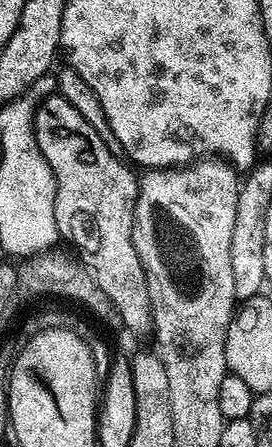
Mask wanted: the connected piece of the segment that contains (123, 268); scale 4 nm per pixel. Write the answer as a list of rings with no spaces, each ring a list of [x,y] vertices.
[[[52,91],[49,97],[41,99],[34,128],[36,142],[46,163],[50,163],[56,184],[54,219],[57,234],[76,248],[75,256],[88,269],[98,287],[113,300],[125,326],[151,326],[148,284],[132,238],[134,207],[140,190],[137,174],[132,174],[133,170],[112,154],[113,146],[97,135],[94,127],[90,127],[59,92]]]

